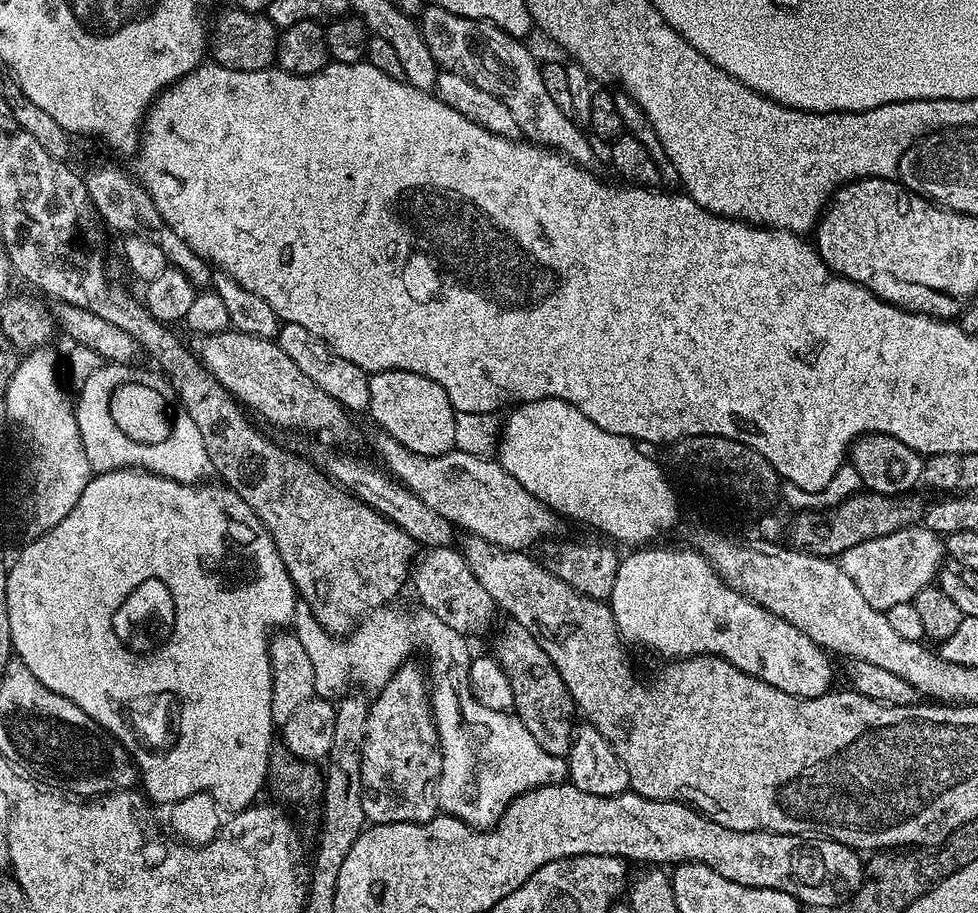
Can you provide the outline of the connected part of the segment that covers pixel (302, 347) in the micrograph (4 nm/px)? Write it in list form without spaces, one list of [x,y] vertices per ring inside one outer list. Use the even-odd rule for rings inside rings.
[[[281,323],[278,343],[282,350],[286,350],[290,362],[294,362],[294,366],[298,366],[306,378],[322,386],[322,390],[326,390],[326,394],[330,394],[330,398],[337,400],[345,410],[352,414],[367,413],[370,406],[370,382],[369,373],[364,372],[362,366],[354,366],[354,362],[342,358],[342,354],[338,354],[325,340],[310,334],[306,326]]]

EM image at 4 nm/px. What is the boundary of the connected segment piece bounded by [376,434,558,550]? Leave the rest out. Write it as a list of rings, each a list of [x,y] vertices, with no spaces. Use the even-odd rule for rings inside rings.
[[[377,435],[376,452],[380,455],[379,463],[401,484],[408,487],[430,510],[438,510],[442,518],[446,518],[457,529],[465,528],[465,533],[480,536],[486,542],[494,542],[499,548],[514,548],[517,550],[531,549],[531,544],[539,545],[556,528],[557,513],[544,504],[539,497],[526,491],[522,482],[514,478],[500,465],[499,459],[489,458],[487,455],[453,450],[441,456],[423,456],[414,454],[402,446],[394,438]]]

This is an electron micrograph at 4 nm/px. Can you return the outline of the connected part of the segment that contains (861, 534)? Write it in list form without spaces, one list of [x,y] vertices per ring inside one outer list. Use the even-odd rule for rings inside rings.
[[[860,490],[832,507],[817,511],[797,511],[792,516],[793,520],[787,521],[786,540],[799,551],[836,558],[841,552],[850,550],[850,546],[858,546],[858,542],[913,527],[923,517],[925,507],[925,501],[920,501],[916,494],[883,496],[877,492]]]

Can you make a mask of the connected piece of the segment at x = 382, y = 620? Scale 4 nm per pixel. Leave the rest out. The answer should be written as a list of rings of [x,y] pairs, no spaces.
[[[396,606],[371,609],[363,617],[364,640],[337,638],[316,621],[311,607],[297,607],[294,631],[310,658],[310,666],[314,666],[315,695],[339,698],[349,691],[348,683],[357,684],[360,690],[382,689],[411,657],[408,655],[412,648],[424,644],[432,659],[430,699],[442,754],[440,781],[436,783],[436,803],[441,813],[457,816],[471,828],[492,830],[514,798],[544,784],[565,783],[568,774],[565,757],[542,750],[534,734],[511,711],[490,710],[473,698],[468,687],[473,653],[468,652],[465,633],[446,626],[442,618],[423,606],[417,607],[417,612],[392,607]]]

